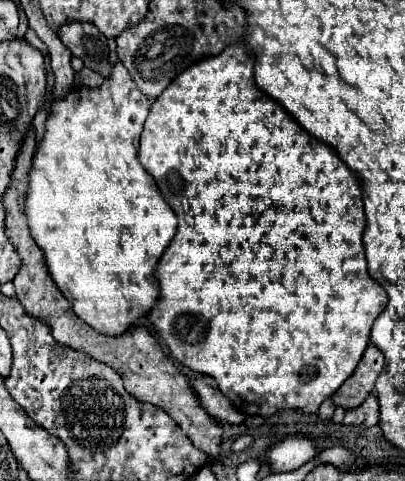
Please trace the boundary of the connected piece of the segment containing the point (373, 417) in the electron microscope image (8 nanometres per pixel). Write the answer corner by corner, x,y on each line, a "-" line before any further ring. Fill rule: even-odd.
369,396
365,400
363,406
357,406
349,412
345,412
343,424
347,426
375,426
379,422
379,406
377,406
377,398

